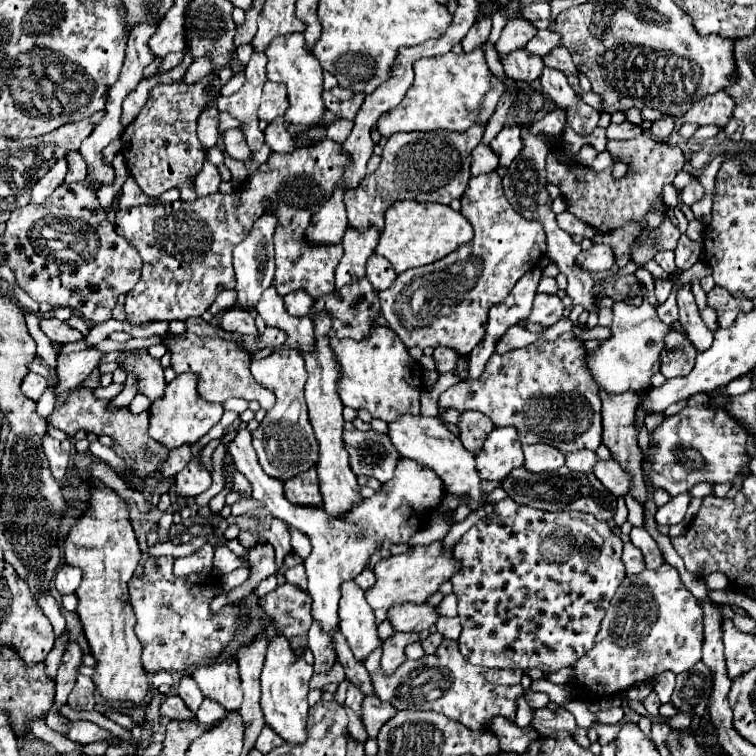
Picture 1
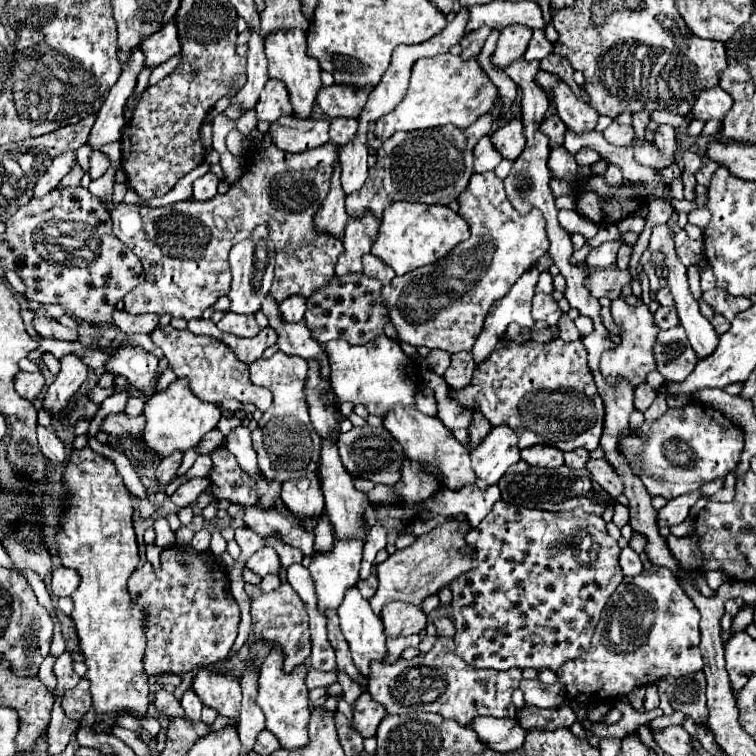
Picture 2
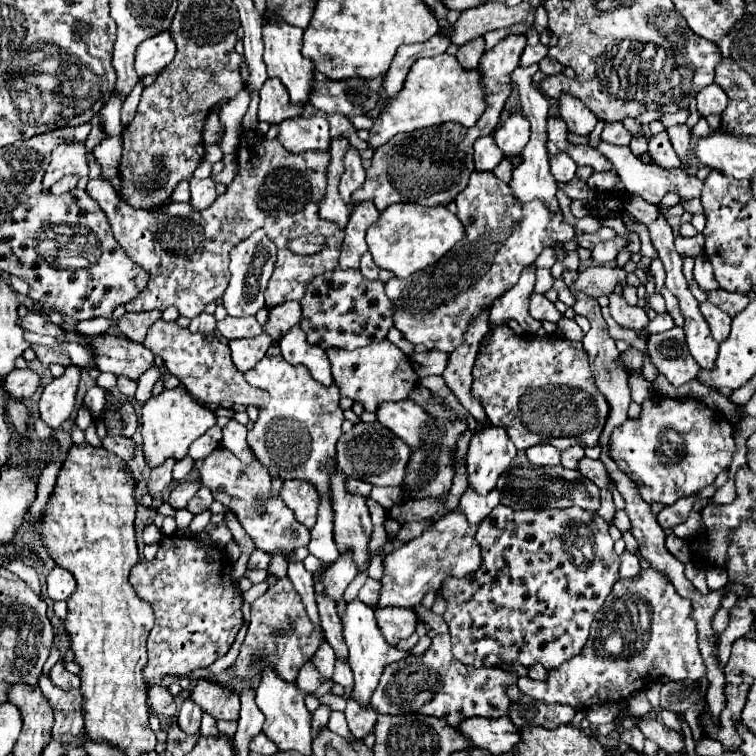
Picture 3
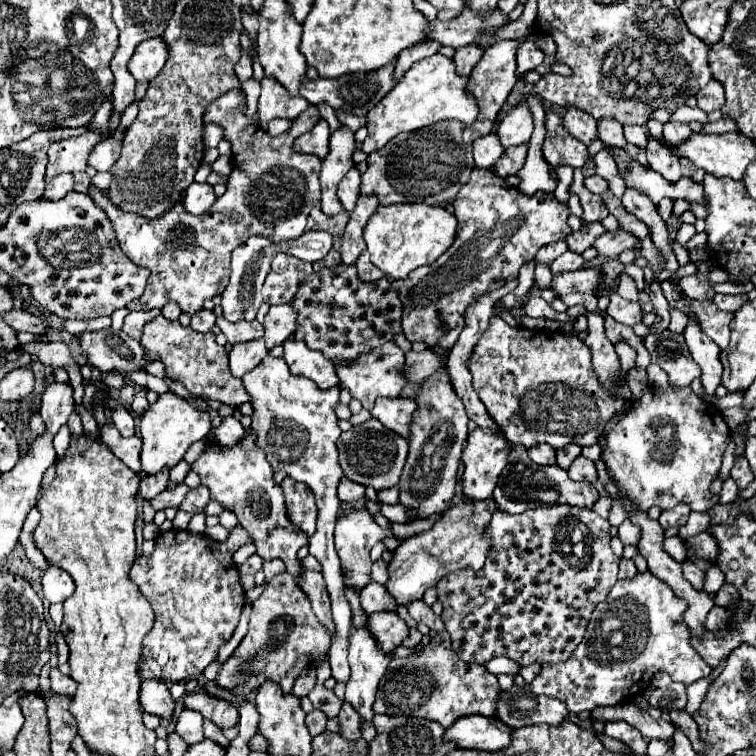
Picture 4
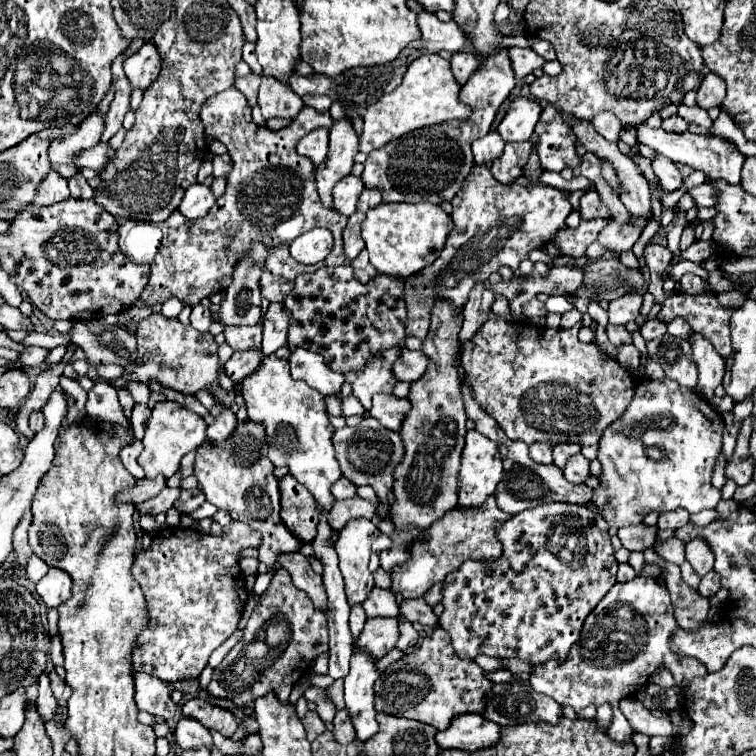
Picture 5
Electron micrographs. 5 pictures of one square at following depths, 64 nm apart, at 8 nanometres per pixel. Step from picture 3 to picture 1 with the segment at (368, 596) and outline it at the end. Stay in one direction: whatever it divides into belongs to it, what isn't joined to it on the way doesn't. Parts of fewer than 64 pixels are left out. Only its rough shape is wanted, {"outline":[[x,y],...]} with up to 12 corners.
{"outline":[[364,568],[354,578],[362,590],[374,584],[372,568]]}

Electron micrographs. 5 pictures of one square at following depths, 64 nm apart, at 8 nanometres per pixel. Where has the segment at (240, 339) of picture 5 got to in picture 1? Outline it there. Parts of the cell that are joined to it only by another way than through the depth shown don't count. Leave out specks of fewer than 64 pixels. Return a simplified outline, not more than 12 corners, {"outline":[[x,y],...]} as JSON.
{"outline":[[232,308],[222,316],[226,332],[258,334],[248,312]]}

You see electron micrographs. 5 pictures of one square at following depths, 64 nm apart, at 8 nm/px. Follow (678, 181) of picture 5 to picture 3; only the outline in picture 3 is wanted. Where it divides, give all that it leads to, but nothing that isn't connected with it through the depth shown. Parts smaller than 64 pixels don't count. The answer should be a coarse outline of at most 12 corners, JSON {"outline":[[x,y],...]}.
{"outline":[[666,130],[650,138],[648,152],[662,168],[682,164]]}

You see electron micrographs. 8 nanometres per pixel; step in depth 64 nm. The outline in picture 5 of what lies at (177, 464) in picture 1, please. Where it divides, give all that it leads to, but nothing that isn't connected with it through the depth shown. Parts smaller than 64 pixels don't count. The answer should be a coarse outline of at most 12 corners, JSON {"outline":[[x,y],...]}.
{"outline":[[142,478],[118,502],[142,504],[166,486],[166,478]]}

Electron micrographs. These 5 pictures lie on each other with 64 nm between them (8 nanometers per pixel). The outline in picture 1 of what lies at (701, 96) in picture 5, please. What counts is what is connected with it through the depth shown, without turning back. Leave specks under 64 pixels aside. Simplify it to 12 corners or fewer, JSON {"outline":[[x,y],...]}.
{"outline":[[720,90],[692,104],[682,122],[724,128],[734,100]]}

